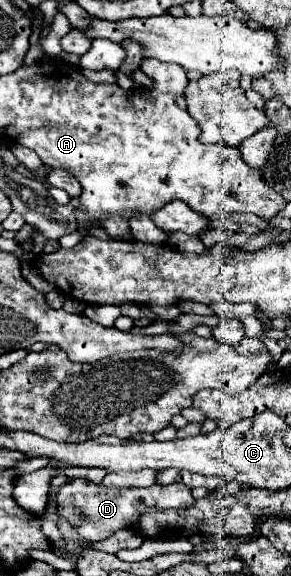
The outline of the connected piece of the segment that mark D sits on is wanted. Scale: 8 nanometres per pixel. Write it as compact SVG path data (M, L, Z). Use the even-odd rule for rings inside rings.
M69 479L57 493L57 511L61 517L65 517L71 527L81 535L85 541L103 541L111 537L115 531L121 531L129 527L131 523L139 521L141 513L147 509L183 509L191 507L195 499L191 497L191 489L183 485L151 485L147 489L105 489L101 485L95 485L87 479ZM79 513L87 517L85 523L79 523Z

